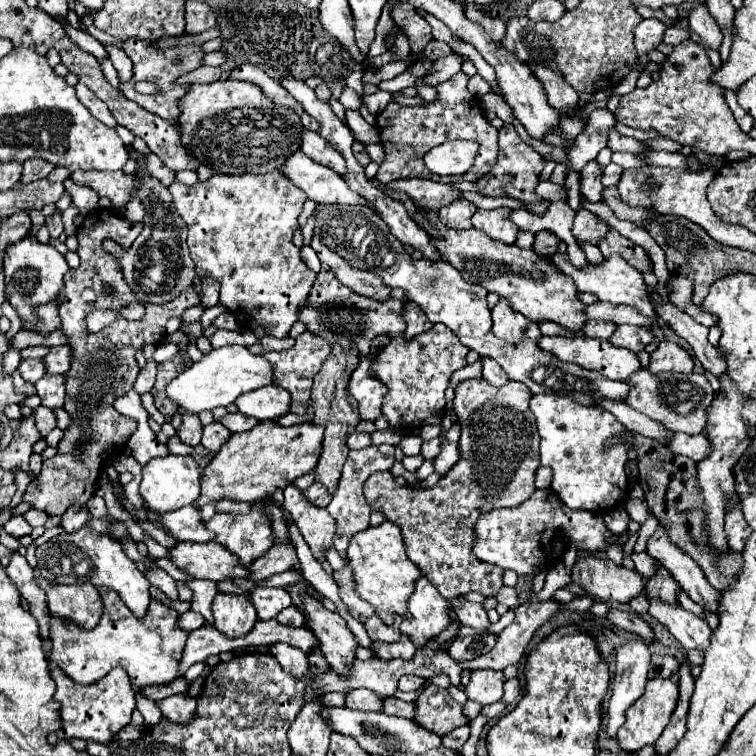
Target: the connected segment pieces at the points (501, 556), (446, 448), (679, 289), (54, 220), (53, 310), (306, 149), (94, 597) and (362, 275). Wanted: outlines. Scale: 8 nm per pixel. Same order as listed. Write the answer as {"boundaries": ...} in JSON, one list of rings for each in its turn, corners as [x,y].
{"boundaries":[[[[535,490],[531,498],[527,498],[517,508],[491,510],[483,514],[475,524],[475,542],[473,554],[489,564],[495,564],[503,570],[515,570],[519,576],[531,578],[539,570],[549,570],[557,562],[563,560],[565,550],[555,550],[557,544],[561,548],[577,548],[577,558],[603,554],[607,552],[611,542],[611,534],[603,522],[601,514],[591,510],[571,510],[563,504],[563,500],[551,490]]],[[[447,440],[441,442],[441,452],[437,458],[433,458],[433,468],[435,468],[435,474],[443,476],[451,466],[453,462],[459,460],[459,452],[457,452],[457,444],[451,444]]],[[[673,276],[671,278],[671,292],[669,292],[669,300],[679,306],[679,310],[683,310],[685,314],[689,314],[693,320],[697,320],[699,324],[711,328],[715,326],[715,318],[711,318],[711,314],[703,312],[703,308],[695,306],[691,302],[691,294],[693,294],[693,286],[689,278],[683,276]]],[[[57,212],[57,214],[53,214],[53,216],[49,216],[49,218],[47,218],[47,228],[49,228],[49,234],[51,234],[51,238],[53,238],[53,240],[55,240],[55,238],[59,238],[59,236],[63,234],[61,212]]],[[[51,302],[51,306],[45,306],[45,308],[39,308],[39,318],[41,318],[41,324],[39,326],[29,326],[31,330],[37,330],[41,334],[49,334],[53,332],[55,328],[59,328],[61,320],[59,320],[59,314],[57,314],[57,302]]],[[[303,130],[301,146],[303,146],[303,154],[307,154],[311,160],[315,160],[323,166],[329,166],[337,174],[343,174],[343,170],[345,170],[343,156],[339,152],[331,150],[331,146],[327,146],[327,142],[323,142],[323,138],[317,132]]],[[[91,584],[53,586],[47,590],[47,608],[51,614],[71,618],[89,630],[101,620],[103,600],[101,592]]],[[[313,236],[311,240],[311,248],[317,252],[319,260],[337,276],[337,280],[345,286],[349,286],[353,292],[363,294],[367,298],[375,298],[375,300],[387,300],[391,288],[385,286],[381,282],[379,276],[375,276],[373,272],[363,272],[363,270],[355,270],[351,268],[343,258],[339,258],[333,250],[329,250],[319,238]]]]}

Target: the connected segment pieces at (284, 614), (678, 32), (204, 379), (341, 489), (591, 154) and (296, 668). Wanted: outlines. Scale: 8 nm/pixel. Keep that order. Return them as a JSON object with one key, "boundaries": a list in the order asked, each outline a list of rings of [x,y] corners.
{"boundaries":[[[[289,606],[289,608],[285,608],[285,610],[281,610],[277,614],[277,622],[289,624],[289,626],[303,626],[305,618],[303,618],[303,614],[295,606]]],[[[683,18],[683,20],[679,20],[677,24],[673,24],[671,28],[667,28],[667,30],[665,30],[663,42],[667,42],[667,44],[673,44],[673,46],[677,46],[677,44],[685,42],[685,40],[687,40],[689,36],[691,36],[691,34],[689,34],[687,22],[685,22],[685,18]]],[[[223,346],[211,350],[191,368],[181,372],[167,384],[167,398],[175,402],[181,410],[199,414],[203,410],[213,410],[217,406],[227,406],[237,400],[243,392],[271,384],[271,364],[263,356],[251,354],[245,346]]],[[[389,444],[367,446],[367,448],[361,448],[361,450],[351,450],[349,452],[347,462],[343,466],[343,476],[339,480],[339,486],[337,486],[337,492],[333,494],[331,504],[327,506],[327,512],[337,522],[337,532],[335,532],[335,538],[333,538],[333,546],[339,554],[345,554],[345,548],[347,548],[347,542],[349,542],[351,536],[355,536],[357,532],[361,532],[369,526],[371,508],[367,506],[367,500],[363,498],[363,482],[367,480],[369,474],[373,474],[377,470],[389,470],[395,462],[393,452],[395,452],[393,446],[389,446]]],[[[597,108],[589,116],[589,124],[575,138],[575,150],[569,152],[571,168],[581,170],[589,160],[593,160],[601,148],[607,146],[609,132],[615,128],[617,118],[607,108]]],[[[271,644],[269,646],[269,654],[277,658],[277,662],[281,664],[281,668],[291,674],[291,676],[303,676],[307,672],[307,656],[301,650],[295,650],[287,644]]]]}

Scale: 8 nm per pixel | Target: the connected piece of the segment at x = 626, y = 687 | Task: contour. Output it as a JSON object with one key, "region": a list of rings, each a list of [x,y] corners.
{"region":[[[641,638],[625,642],[615,656],[613,696],[609,700],[609,726],[607,734],[617,736],[619,726],[625,722],[625,710],[643,694],[649,672],[649,648]]]}

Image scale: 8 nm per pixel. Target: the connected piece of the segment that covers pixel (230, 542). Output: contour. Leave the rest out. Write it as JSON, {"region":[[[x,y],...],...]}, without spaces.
{"region":[[[257,502],[249,514],[215,514],[207,530],[215,534],[215,542],[237,556],[241,566],[249,566],[273,546],[269,518]]]}

